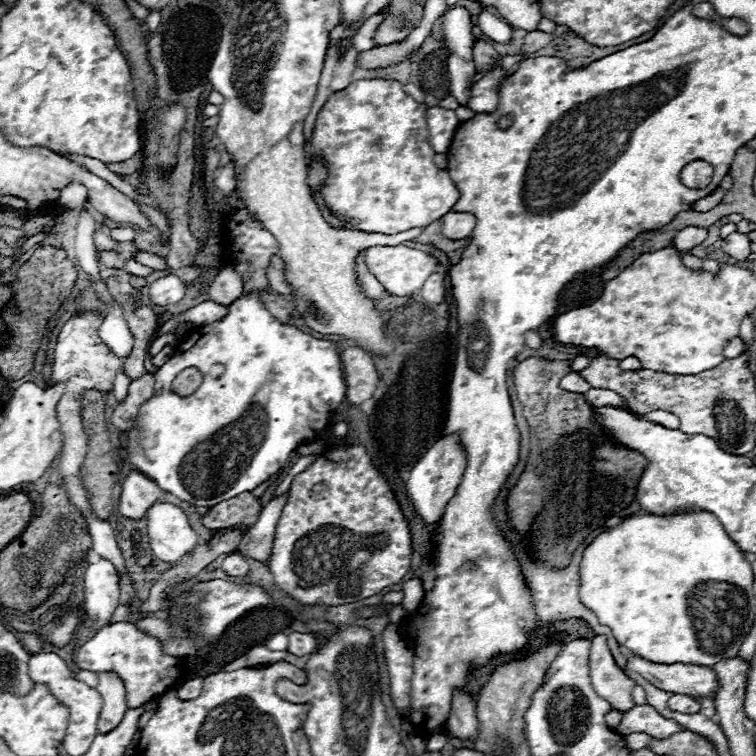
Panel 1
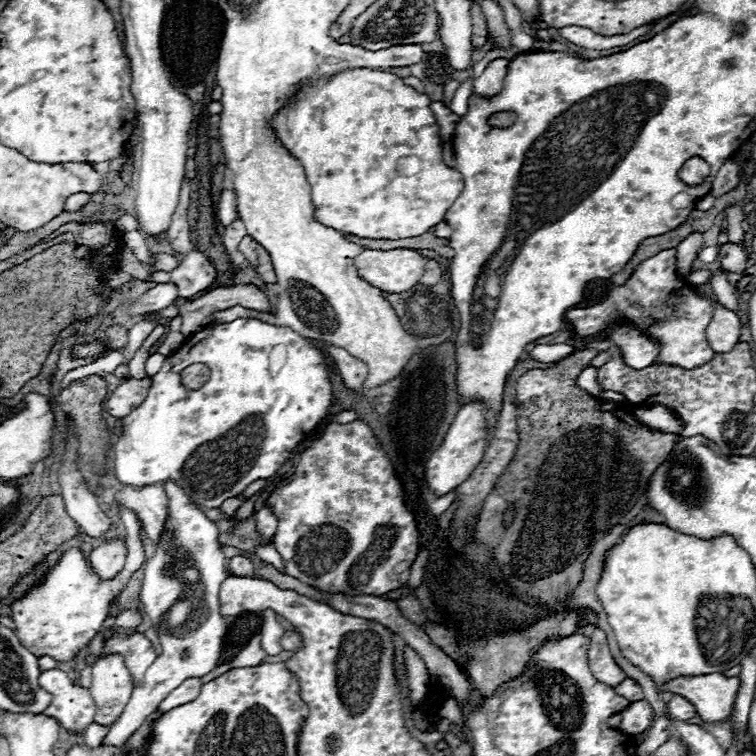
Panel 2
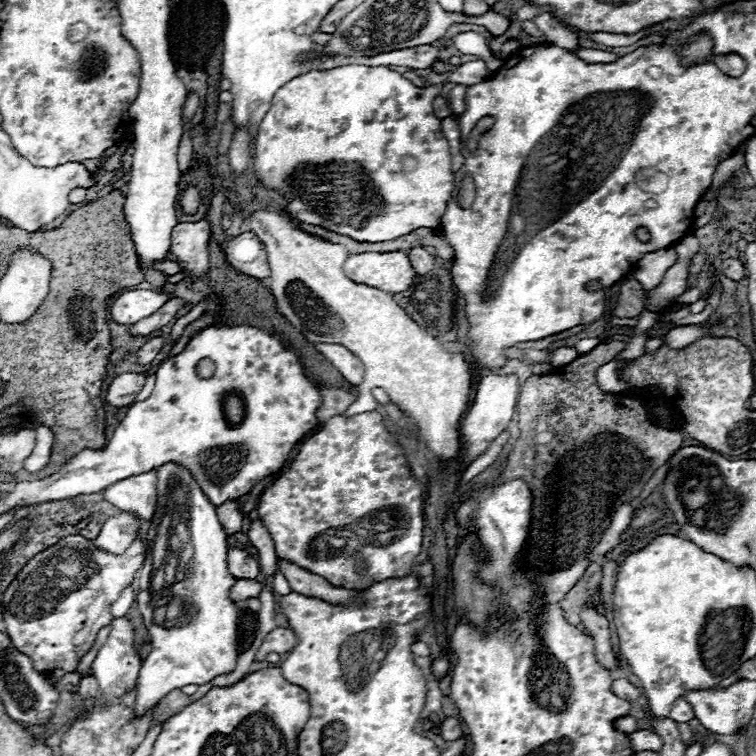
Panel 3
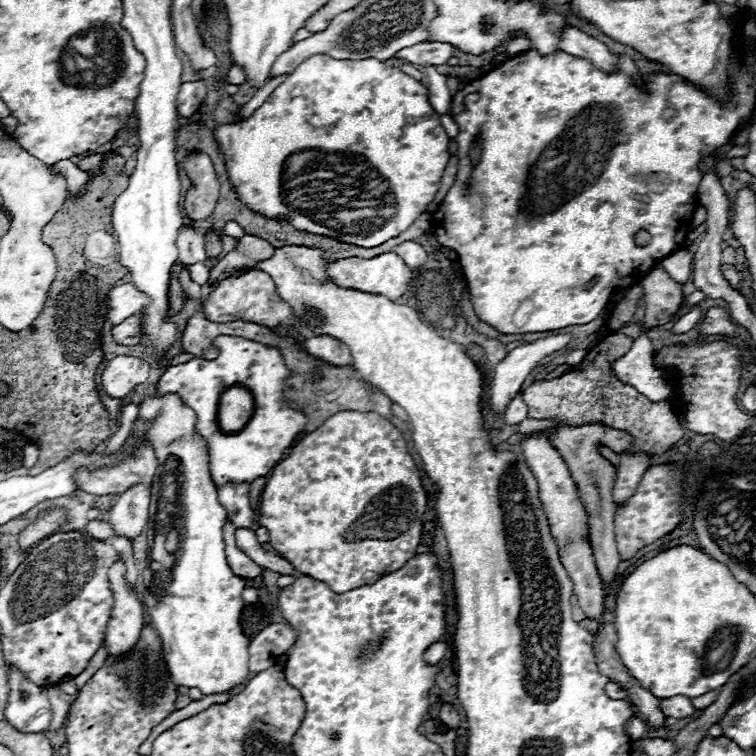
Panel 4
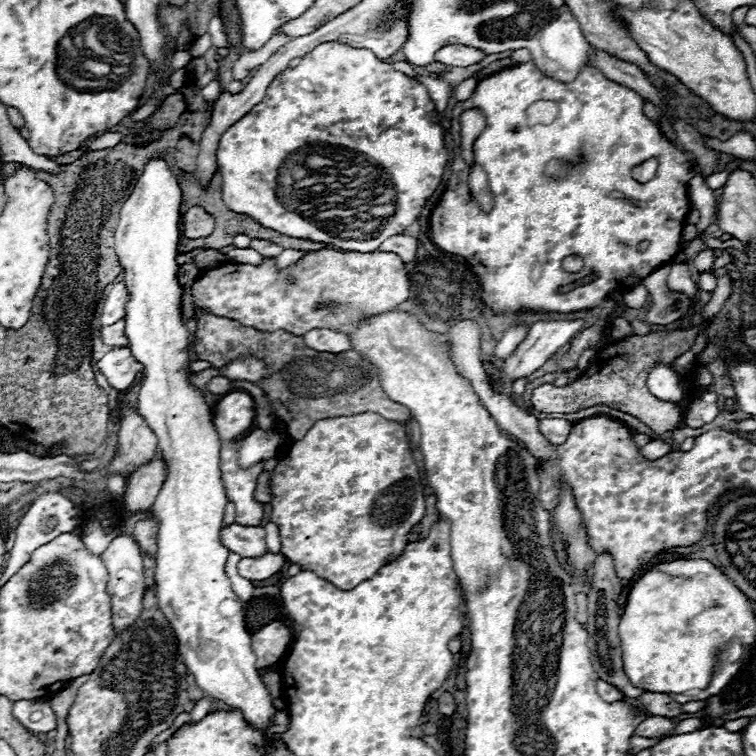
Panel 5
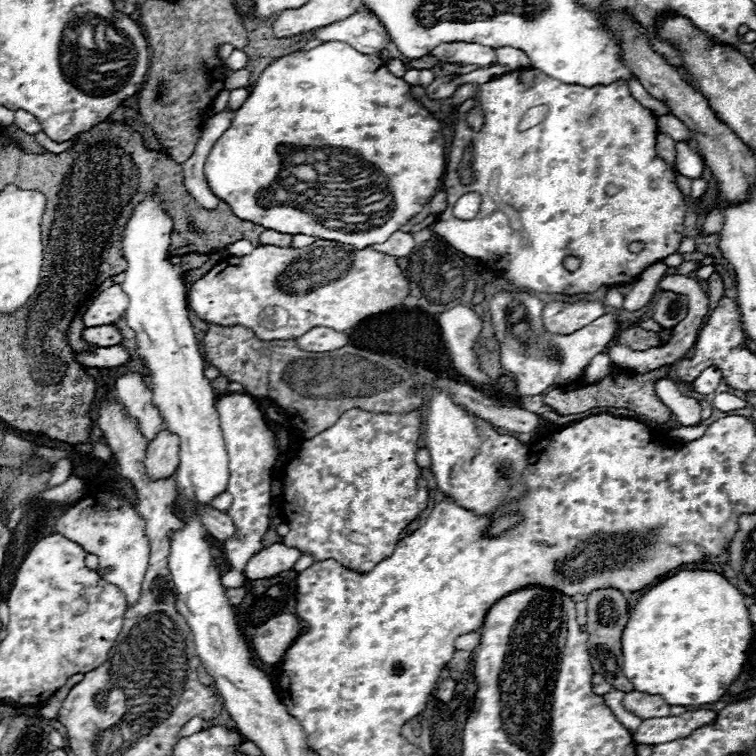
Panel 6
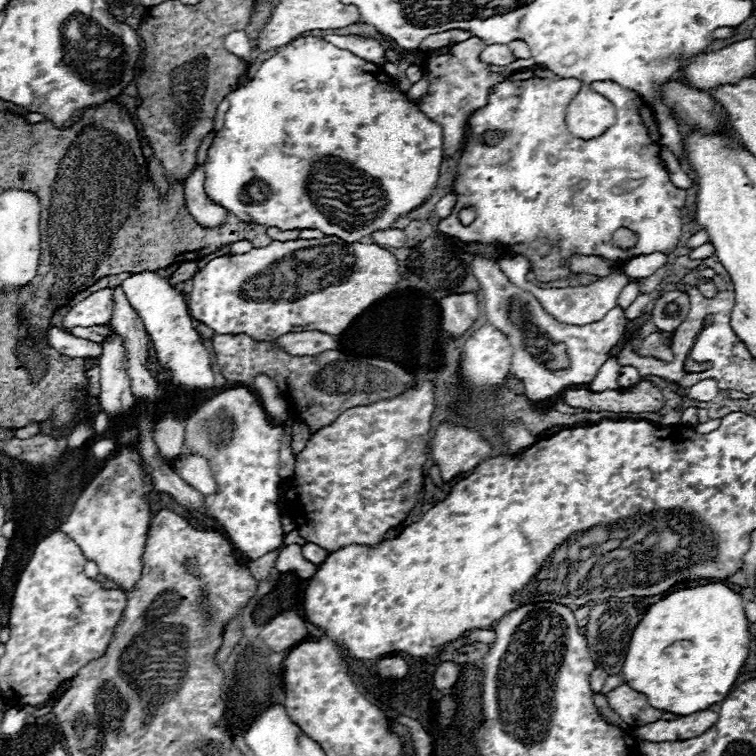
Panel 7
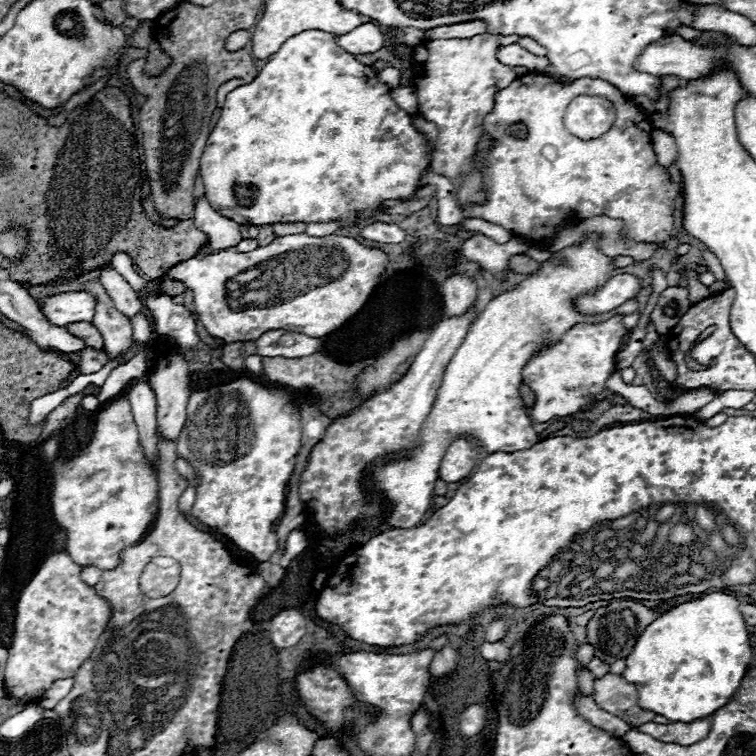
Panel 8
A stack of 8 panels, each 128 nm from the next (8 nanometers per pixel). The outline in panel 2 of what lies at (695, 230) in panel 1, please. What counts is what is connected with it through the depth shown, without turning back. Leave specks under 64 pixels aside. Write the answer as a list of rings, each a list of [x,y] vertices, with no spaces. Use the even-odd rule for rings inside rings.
[[[700,232],[688,234],[688,236],[676,246],[676,252],[678,252],[676,266],[678,266],[678,274],[680,274],[682,278],[688,276],[688,272],[690,272],[690,268],[692,268],[692,262],[696,260],[700,248],[702,248],[702,234],[700,234]]]

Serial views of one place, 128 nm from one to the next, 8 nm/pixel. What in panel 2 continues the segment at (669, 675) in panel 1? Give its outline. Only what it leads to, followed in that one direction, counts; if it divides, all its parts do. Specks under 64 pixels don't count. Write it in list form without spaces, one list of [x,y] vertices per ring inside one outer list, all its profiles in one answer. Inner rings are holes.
[[[700,674],[700,676],[678,676],[664,684],[666,692],[680,694],[696,706],[696,712],[706,722],[726,720],[732,712],[740,680],[726,678],[722,674]]]

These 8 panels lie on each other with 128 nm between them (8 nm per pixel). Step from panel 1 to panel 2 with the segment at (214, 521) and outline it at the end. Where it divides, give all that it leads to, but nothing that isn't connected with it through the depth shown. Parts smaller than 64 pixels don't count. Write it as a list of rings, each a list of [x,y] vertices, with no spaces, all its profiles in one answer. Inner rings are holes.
[[[240,494],[240,496],[234,496],[234,498],[228,498],[228,500],[220,506],[220,512],[226,514],[226,516],[232,516],[244,502],[246,502],[246,496],[242,496],[242,494]]]

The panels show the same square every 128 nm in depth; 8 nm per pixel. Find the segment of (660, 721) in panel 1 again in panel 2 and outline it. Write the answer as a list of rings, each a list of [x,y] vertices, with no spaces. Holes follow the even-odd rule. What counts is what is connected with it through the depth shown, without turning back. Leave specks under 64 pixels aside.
[[[646,700],[640,702],[632,702],[628,708],[624,708],[622,712],[622,722],[620,722],[620,730],[624,734],[640,734],[644,732],[652,720],[654,720],[654,710]]]

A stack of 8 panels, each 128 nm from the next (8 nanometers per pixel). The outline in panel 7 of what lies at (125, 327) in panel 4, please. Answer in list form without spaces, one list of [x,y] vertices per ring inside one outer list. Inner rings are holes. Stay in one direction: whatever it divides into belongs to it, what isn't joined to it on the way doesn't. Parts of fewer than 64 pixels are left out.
[[[76,326],[76,328],[70,330],[70,334],[76,336],[76,338],[84,338],[84,340],[102,344],[110,336],[110,330],[106,326],[104,328],[80,328],[80,326]]]

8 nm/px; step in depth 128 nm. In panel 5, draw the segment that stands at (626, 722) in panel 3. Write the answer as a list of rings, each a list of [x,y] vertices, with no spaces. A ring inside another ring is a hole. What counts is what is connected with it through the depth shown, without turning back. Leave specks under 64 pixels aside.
[[[648,716],[642,724],[638,724],[636,734],[644,736],[644,738],[656,738],[662,734],[668,734],[676,724],[670,718],[664,716]]]

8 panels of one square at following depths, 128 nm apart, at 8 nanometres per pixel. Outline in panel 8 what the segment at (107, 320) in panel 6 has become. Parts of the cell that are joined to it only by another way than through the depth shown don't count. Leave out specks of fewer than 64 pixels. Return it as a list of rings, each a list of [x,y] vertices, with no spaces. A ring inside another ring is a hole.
[[[66,292],[50,296],[42,304],[44,316],[56,326],[68,326],[74,322],[92,322],[98,300],[90,292]]]

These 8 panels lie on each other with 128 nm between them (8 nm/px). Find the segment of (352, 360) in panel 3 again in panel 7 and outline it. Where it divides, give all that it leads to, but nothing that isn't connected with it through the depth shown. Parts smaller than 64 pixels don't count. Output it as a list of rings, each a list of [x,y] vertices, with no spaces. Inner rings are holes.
[[[306,330],[306,332],[284,334],[274,344],[282,346],[292,356],[316,356],[326,350],[338,348],[340,338],[326,332],[318,332],[318,330]]]

